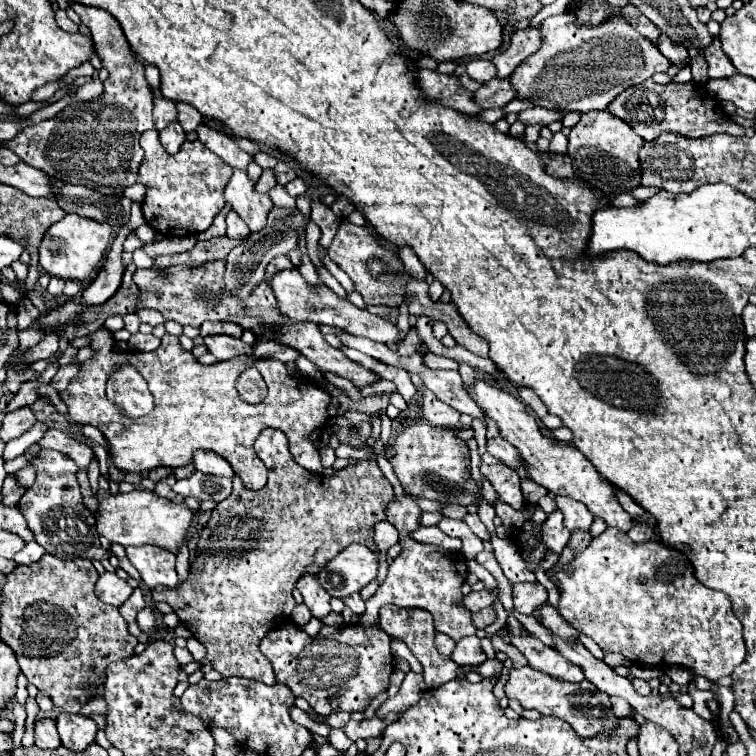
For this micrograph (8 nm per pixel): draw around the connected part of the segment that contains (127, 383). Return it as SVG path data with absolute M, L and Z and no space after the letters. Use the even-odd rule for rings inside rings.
M120 365L106 381L106 395L122 407L128 417L142 417L152 411L154 397L146 387L144 377L132 365Z

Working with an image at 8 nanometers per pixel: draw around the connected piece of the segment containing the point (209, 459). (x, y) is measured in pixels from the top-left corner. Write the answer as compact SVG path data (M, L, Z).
M196 451L196 455L192 455L192 465L208 475L216 475L216 477L234 477L232 467L226 463L224 457L210 453L210 451Z

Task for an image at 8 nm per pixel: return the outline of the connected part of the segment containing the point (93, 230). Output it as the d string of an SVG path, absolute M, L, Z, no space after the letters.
M66 215L62 221L54 223L40 245L40 267L52 275L62 279L78 279L84 281L102 261L106 247L110 243L112 227L108 223L98 223L94 219L86 219L80 215Z

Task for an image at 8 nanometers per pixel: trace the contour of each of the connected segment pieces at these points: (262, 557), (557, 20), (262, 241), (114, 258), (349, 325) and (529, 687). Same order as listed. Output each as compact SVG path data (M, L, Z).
M264 429L254 449L270 469L266 487L260 491L250 491L238 477L234 477L232 495L218 503L218 507L212 511L212 519L200 535L198 557L188 579L178 589L156 587L152 597L154 601L164 601L174 609L178 619L206 647L206 659L222 677L238 675L274 685L276 677L272 665L268 659L264 659L258 645L268 631L290 621L290 613L297 605L292 595L296 581L308 573L320 573L322 567L334 559L334 555L352 543L366 545L376 553L376 545L372 541L374 525L378 521L386 521L386 503L394 499L394 491L376 461L358 461L356 465L340 469L334 477L304 471L300 465L292 463L288 441L284 433L276 429Z
M566 11L542 23L540 51L520 63L510 79L518 97L530 99L534 106L588 113L606 109L624 89L650 79L654 73L668 71L670 65L658 47L644 39L622 15L612 15L600 27L580 27L576 15Z
M272 207L272 211L268 213L268 225L260 233L252 233L242 245L234 247L230 251L230 255L226 257L226 261L228 261L226 275L224 275L226 289L240 299L248 297L250 291L254 289L254 285L264 281L264 271L266 271L266 265L270 263L270 259L274 259L280 253L290 253L292 249L296 249L300 231L306 229L308 221L310 219L304 217L298 209L294 213L290 213L286 207Z
M133 202L130 223L124 225L118 231L118 235L116 235L116 239L114 239L114 243L112 243L112 247L110 247L110 251L106 255L106 263L98 271L96 279L84 289L84 301L88 305L102 305L102 303L106 303L116 293L116 289L122 283L122 273L124 273L124 265L122 265L124 241L126 241L126 237L130 233L134 233L144 223L146 223L146 219L142 217L140 203Z
M288 269L288 271L280 271L272 283L270 283L280 311L284 315L288 315L292 321L312 321L316 325L332 325L338 329L344 329L346 333L352 335L360 335L360 337L368 337L372 341L380 341L380 343L392 343L398 337L398 327L392 325L390 321L384 321L378 315L368 313L366 309L358 309L354 307L348 299L338 297L334 291L330 291L326 285L312 285L308 283L298 269Z
M528 665L522 669L510 669L510 677L506 683L506 697L518 699L524 709L536 709L540 715L564 719L584 739L590 739L596 735L610 735L618 723L618 717L612 715L610 697L598 691L590 681L566 683L566 681L554 679L552 675L536 671Z

